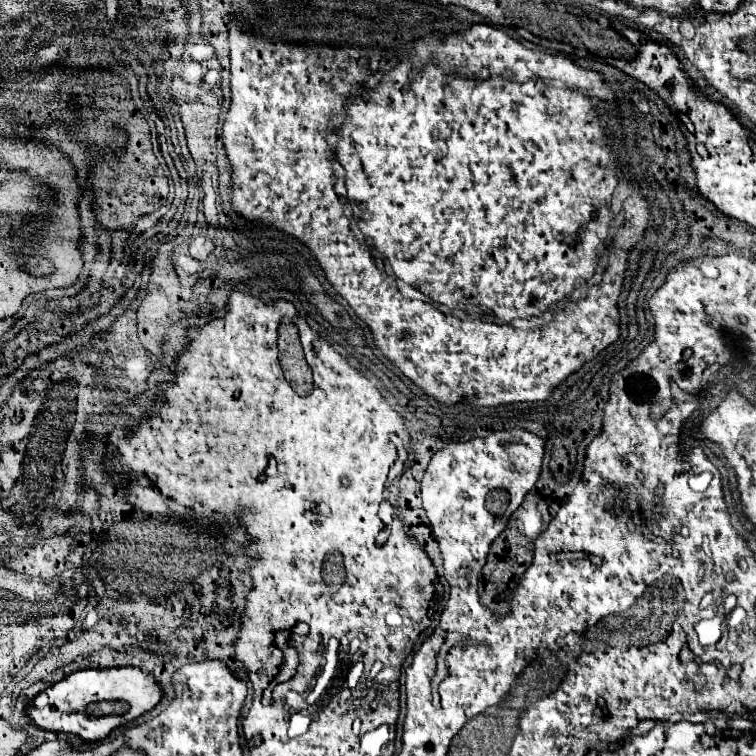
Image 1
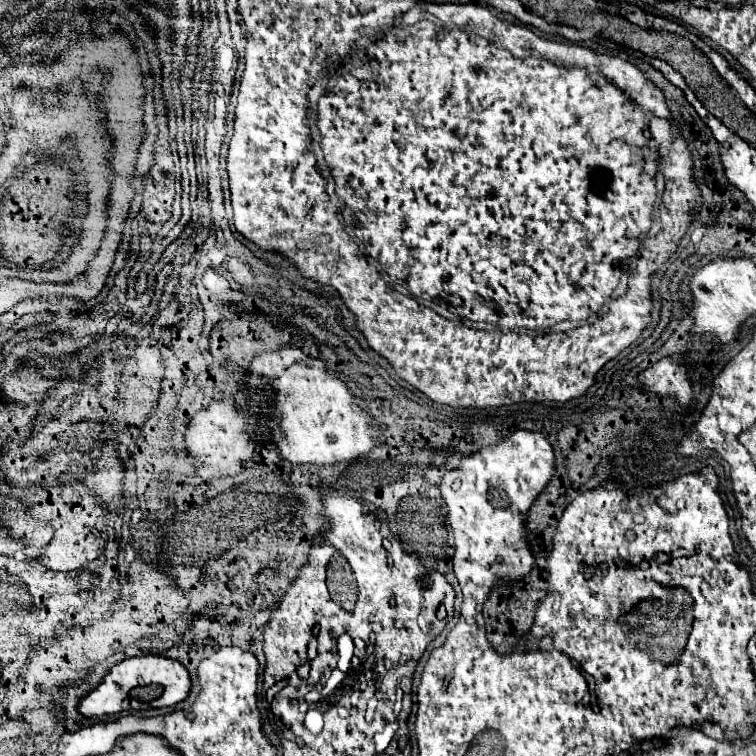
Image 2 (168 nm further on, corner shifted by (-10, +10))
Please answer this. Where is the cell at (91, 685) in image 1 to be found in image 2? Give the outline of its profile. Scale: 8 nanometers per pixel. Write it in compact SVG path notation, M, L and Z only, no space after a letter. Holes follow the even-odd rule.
M145 654L145 656L135 656L135 658L127 658L119 664L115 664L111 670L105 672L103 680L99 682L97 688L93 688L89 694L85 694L79 700L79 712L85 718L101 718L101 716L109 716L109 714L119 714L125 710L125 700L129 696L131 688L137 686L161 686L163 692L159 698L149 702L149 708L161 708L161 706L173 706L181 700L187 698L189 688L191 688L191 680L189 680L189 672L175 660L163 658L163 656L153 656L153 654Z

